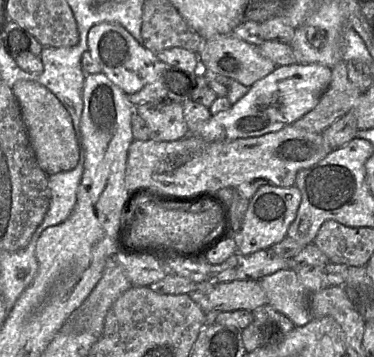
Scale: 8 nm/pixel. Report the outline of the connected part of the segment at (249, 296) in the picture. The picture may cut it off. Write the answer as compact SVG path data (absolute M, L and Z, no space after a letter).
M257 280L215 284L209 293L190 295L211 320L220 312L245 309L253 313L268 304L267 296Z

